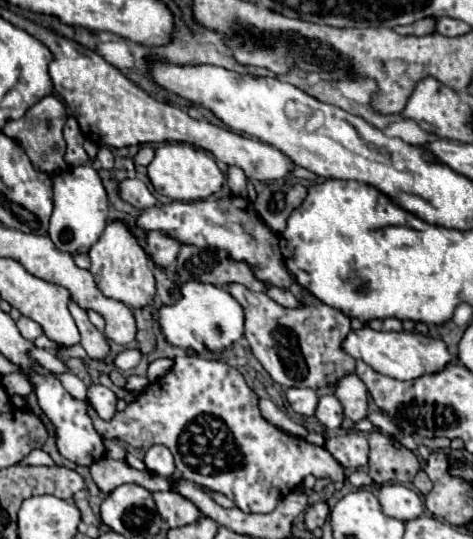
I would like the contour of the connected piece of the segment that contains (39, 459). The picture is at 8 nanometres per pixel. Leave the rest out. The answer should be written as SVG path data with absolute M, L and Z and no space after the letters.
M32 449L28 457L22 459L24 465L46 465L46 467L54 467L56 463L52 461L52 457L44 451L44 449Z

